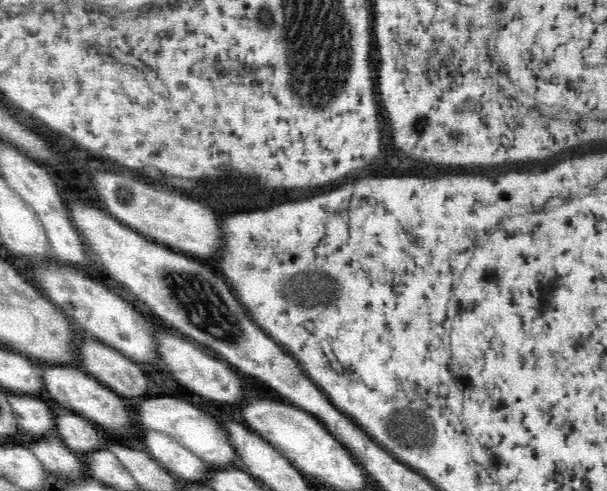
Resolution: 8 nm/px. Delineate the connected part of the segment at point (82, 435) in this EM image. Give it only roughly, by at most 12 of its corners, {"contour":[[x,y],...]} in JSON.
{"contour":[[66,408],[55,428],[74,452],[92,452],[106,442],[94,423]]}

